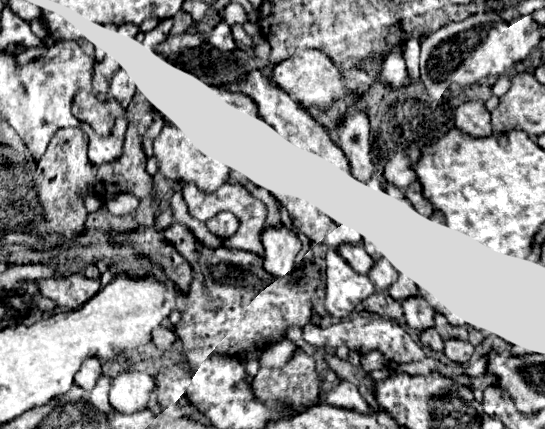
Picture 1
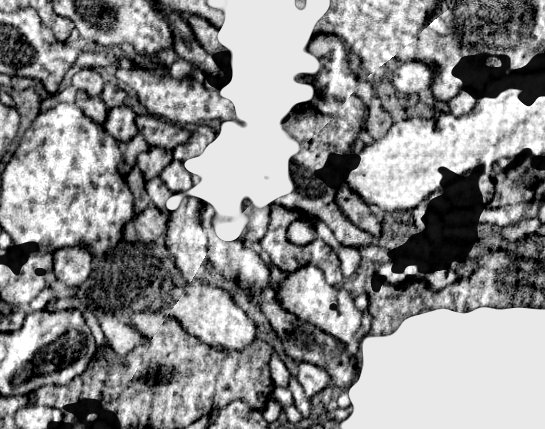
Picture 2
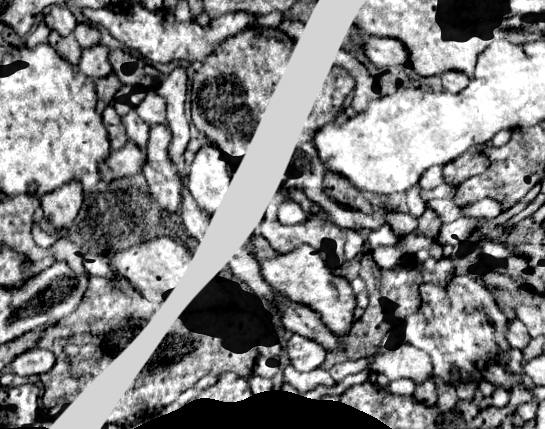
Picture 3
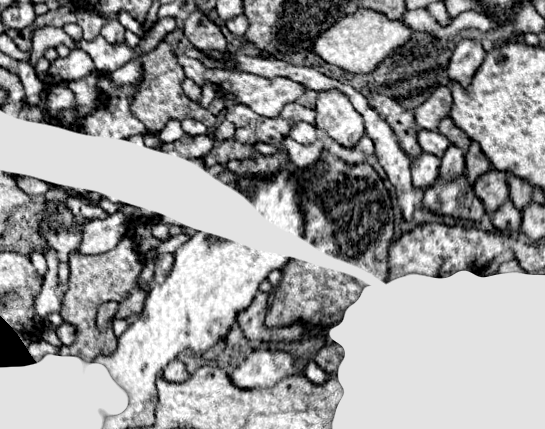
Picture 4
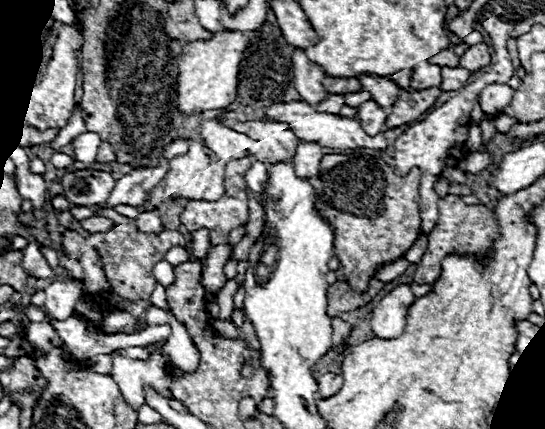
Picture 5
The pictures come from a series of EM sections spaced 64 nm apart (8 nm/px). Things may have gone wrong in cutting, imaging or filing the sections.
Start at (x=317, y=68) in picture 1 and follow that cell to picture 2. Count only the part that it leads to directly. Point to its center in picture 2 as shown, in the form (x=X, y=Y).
(x=206, y=312)

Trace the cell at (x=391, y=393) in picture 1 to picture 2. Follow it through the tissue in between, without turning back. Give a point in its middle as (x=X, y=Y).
(x=109, y=15)

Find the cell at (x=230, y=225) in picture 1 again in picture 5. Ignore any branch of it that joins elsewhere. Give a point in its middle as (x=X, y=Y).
(x=255, y=178)

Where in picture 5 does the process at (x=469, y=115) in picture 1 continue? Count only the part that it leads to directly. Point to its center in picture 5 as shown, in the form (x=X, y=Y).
(x=292, y=21)

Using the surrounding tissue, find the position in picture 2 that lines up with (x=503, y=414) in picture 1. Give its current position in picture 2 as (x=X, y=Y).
(x=52, y=14)

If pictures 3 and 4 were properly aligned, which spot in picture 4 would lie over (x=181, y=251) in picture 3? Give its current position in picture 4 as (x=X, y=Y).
(x=337, y=65)

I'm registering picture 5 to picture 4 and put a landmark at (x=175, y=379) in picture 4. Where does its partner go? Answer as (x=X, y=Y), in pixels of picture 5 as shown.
(x=335, y=391)

